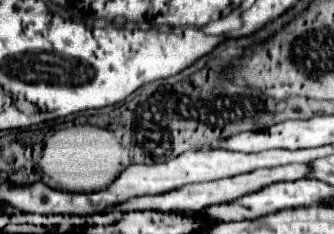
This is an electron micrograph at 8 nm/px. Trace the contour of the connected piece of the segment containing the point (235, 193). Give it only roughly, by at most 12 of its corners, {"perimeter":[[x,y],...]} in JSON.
{"perimeter":[[307,164],[249,174],[137,196],[107,212],[183,210],[233,202],[273,182],[309,176]]}

